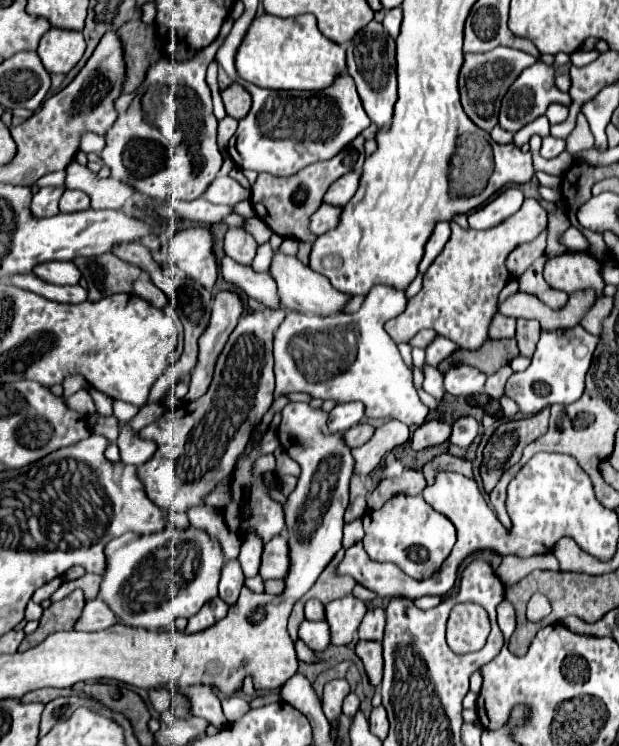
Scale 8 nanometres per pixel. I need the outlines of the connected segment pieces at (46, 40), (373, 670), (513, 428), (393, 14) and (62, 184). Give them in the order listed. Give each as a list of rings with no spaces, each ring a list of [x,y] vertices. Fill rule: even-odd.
[[[50,29],[40,41],[38,55],[48,73],[68,73],[80,61],[84,49],[86,43],[80,31]]]
[[[358,641],[356,643],[356,653],[364,661],[368,679],[372,685],[378,685],[382,681],[382,643],[378,641]]]
[[[542,409],[540,413],[536,413],[532,417],[508,421],[496,429],[494,437],[486,445],[484,465],[480,469],[486,493],[490,493],[494,489],[494,485],[502,477],[500,473],[504,469],[508,469],[520,461],[522,449],[528,443],[532,443],[536,437],[546,433],[548,417],[550,417],[550,409]]]
[[[392,9],[386,13],[384,17],[384,29],[388,31],[390,37],[398,37],[398,31],[400,31],[400,25],[402,25],[402,9]]]
[[[56,171],[56,173],[48,173],[44,177],[40,177],[36,181],[38,187],[60,187],[60,189],[66,189],[66,173],[64,171]]]

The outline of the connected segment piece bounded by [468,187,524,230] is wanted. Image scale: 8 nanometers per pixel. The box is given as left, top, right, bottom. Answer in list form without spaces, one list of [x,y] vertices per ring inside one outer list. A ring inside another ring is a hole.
[[[508,187],[500,195],[496,195],[490,203],[468,216],[470,228],[484,230],[502,223],[506,217],[514,215],[524,201],[524,195],[518,187]]]

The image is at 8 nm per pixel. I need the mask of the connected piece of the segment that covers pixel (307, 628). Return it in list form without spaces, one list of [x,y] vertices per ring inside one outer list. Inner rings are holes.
[[[304,621],[298,629],[298,637],[302,641],[306,641],[306,645],[312,651],[324,653],[330,647],[330,625],[326,621],[322,623],[312,623],[312,621]]]

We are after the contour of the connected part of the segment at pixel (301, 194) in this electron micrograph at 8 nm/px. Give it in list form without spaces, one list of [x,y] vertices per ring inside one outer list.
[[[358,135],[336,157],[332,157],[328,161],[320,161],[316,165],[308,165],[292,177],[276,177],[270,173],[260,173],[258,181],[252,185],[252,207],[254,207],[256,215],[276,235],[286,237],[286,239],[304,241],[304,243],[314,243],[316,235],[312,235],[308,225],[310,225],[312,213],[322,205],[324,193],[344,173],[348,173],[352,169],[362,169],[362,165],[364,165],[364,137]]]

